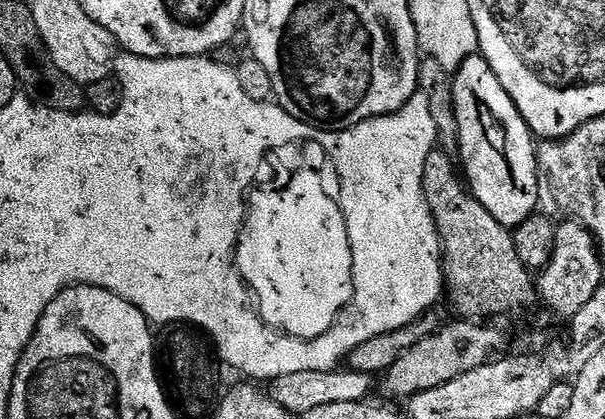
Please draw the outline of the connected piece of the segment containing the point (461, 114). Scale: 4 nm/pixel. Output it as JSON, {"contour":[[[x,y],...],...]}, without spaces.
{"contour":[[[468,57],[452,78],[457,153],[467,188],[500,225],[513,231],[539,209],[535,135],[484,57]]]}

